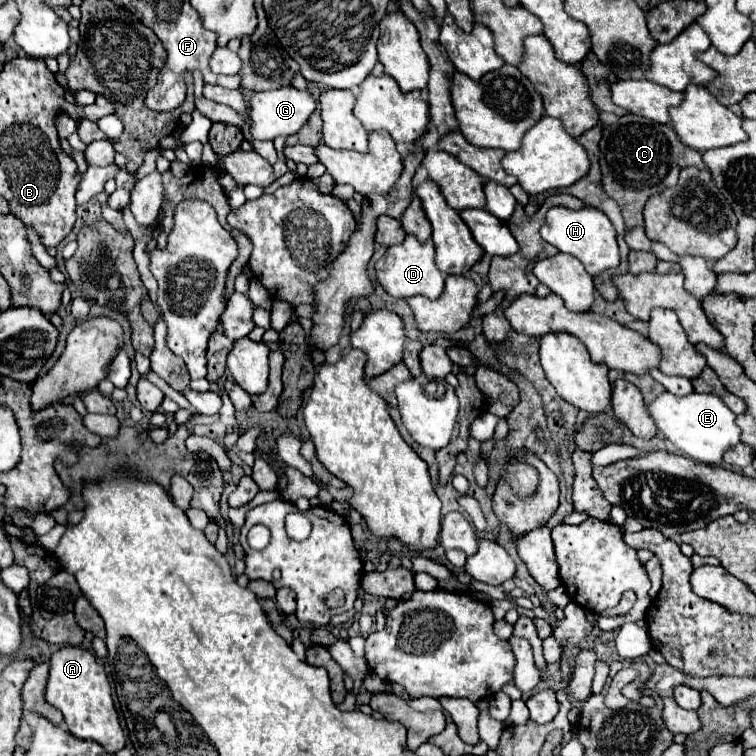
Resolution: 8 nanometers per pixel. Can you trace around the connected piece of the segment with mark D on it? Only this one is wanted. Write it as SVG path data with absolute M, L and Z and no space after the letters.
M407 235L403 243L391 245L383 257L375 263L377 283L391 295L399 299L407 299L413 295L425 295L429 299L437 299L445 287L445 275L435 265L435 247L433 241L419 243L413 235Z

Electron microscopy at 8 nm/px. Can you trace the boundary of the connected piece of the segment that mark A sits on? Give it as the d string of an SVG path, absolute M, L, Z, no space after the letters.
M61 647L49 659L49 679L45 699L63 713L69 731L79 739L93 739L105 751L117 753L125 747L125 733L119 725L119 715L113 705L107 674L96 656L81 647Z

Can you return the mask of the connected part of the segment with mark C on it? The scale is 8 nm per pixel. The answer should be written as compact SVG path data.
M623 115L617 123L605 125L599 149L605 193L619 203L627 229L643 225L643 207L647 199L659 191L659 181L669 173L669 167L705 167L701 153L683 145L669 125L639 115Z

